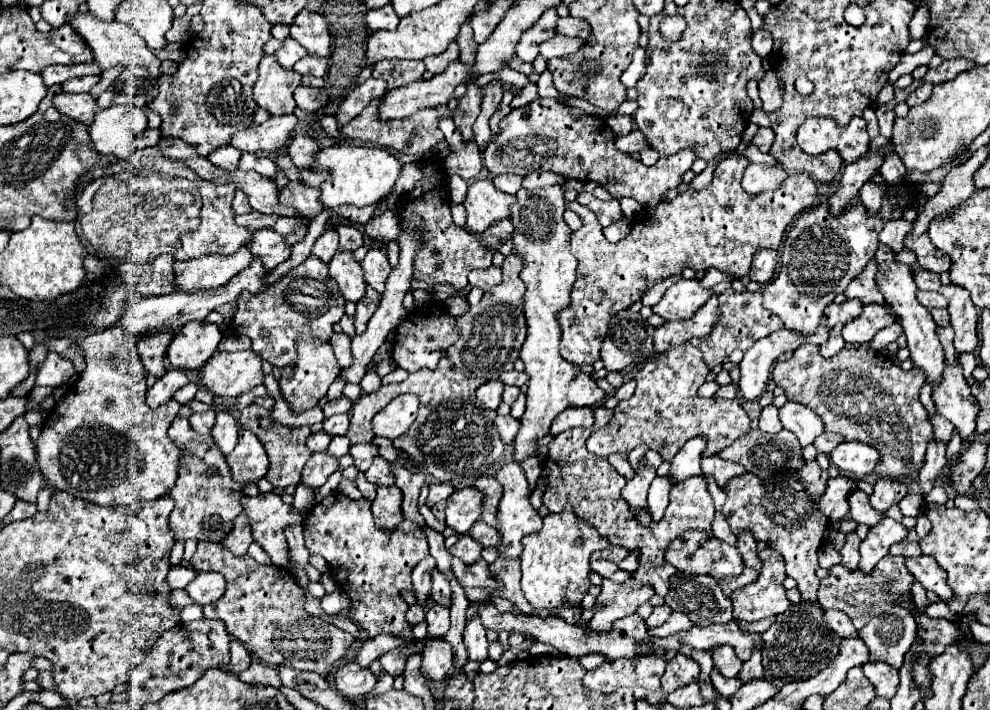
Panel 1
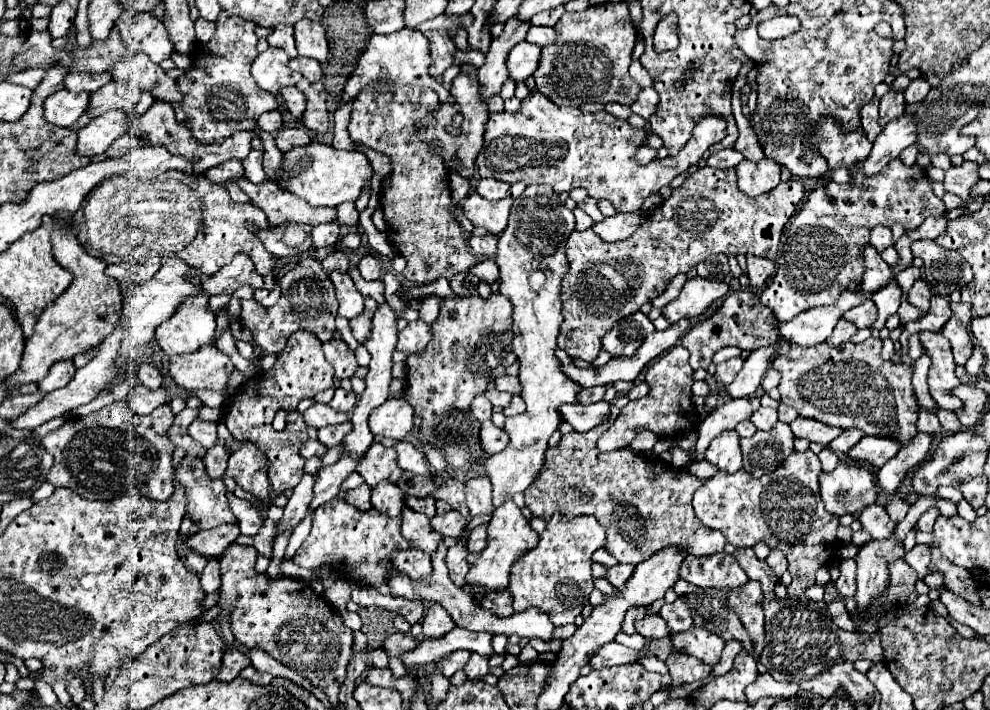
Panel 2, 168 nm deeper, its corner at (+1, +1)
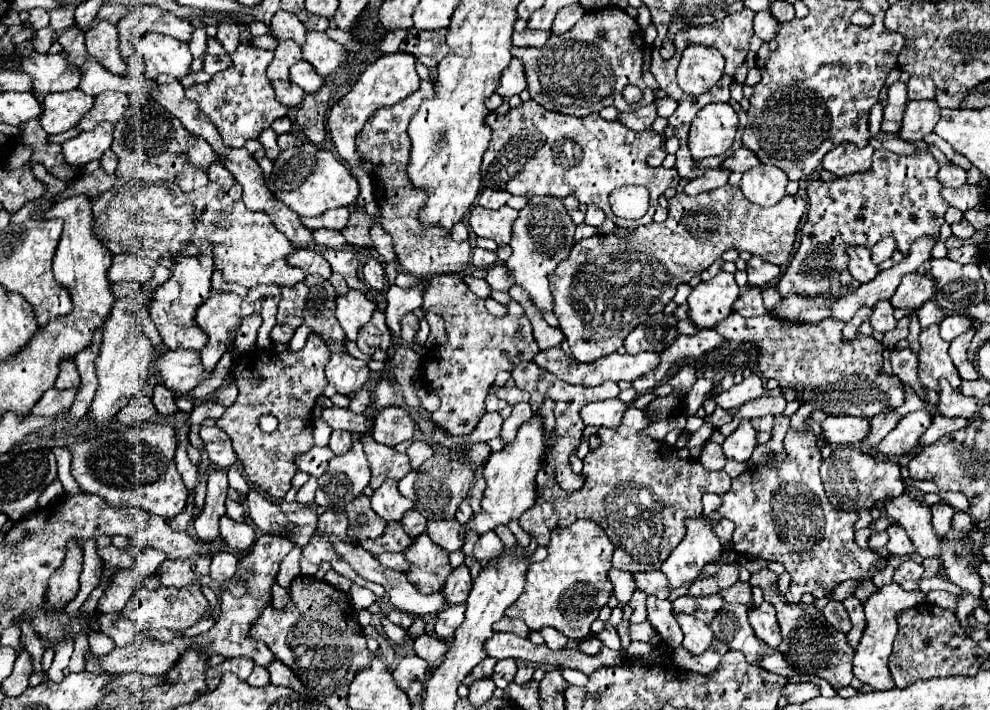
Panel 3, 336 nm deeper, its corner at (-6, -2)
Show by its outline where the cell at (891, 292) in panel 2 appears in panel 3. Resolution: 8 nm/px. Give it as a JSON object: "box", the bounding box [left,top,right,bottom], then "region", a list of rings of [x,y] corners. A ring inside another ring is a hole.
{"box":[891,272,935,310],"region":[[[919,272],[903,276],[895,296],[891,298],[891,304],[895,308],[905,308],[905,310],[917,310],[925,300],[929,300],[935,292],[935,282]]]}

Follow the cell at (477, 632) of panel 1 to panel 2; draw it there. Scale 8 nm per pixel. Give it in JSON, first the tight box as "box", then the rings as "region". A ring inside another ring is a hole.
{"box":[464,653,488,679],"region":[[[470,653],[470,659],[464,667],[468,679],[482,679],[488,673],[488,657],[480,657],[478,653]]]}

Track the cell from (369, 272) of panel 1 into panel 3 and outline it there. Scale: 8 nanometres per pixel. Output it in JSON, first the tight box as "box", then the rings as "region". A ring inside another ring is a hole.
{"box":[363,258,385,290],"region":[[[375,258],[367,260],[365,266],[363,266],[363,278],[365,282],[373,288],[373,290],[383,290],[385,288],[385,270],[383,270],[383,264]]]}

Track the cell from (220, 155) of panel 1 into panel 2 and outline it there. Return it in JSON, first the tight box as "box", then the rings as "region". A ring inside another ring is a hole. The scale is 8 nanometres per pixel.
{"box":[204,161,244,183],"region":[[[224,161],[216,167],[210,167],[204,175],[212,181],[212,183],[226,183],[234,177],[240,177],[244,173],[242,169],[242,161]]]}

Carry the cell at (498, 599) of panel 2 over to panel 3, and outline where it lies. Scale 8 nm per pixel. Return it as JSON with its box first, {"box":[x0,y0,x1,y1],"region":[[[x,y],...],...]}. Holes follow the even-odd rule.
{"box":[495,618,529,638],"region":[[[503,618],[495,624],[495,632],[511,632],[521,638],[529,638],[529,628],[519,618]]]}

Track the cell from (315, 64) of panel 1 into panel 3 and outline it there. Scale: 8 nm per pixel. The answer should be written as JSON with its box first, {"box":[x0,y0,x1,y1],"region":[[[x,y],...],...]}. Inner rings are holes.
{"box":[289,60,325,94],"region":[[[301,60],[301,62],[297,62],[297,64],[291,66],[289,80],[291,80],[295,86],[303,88],[305,94],[307,94],[307,92],[311,94],[311,92],[319,90],[319,88],[325,84],[325,80],[323,80],[319,74],[315,74],[315,70],[311,68],[311,64],[307,64],[305,60]]]}

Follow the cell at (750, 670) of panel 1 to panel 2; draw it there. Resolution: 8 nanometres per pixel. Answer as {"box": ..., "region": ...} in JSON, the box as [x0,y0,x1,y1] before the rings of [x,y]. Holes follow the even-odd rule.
{"box":[728,581,764,659],"region":[[[748,581],[740,589],[728,595],[730,609],[740,617],[744,629],[754,641],[754,657],[758,659],[764,649],[764,613],[762,613],[762,589],[758,581]]]}

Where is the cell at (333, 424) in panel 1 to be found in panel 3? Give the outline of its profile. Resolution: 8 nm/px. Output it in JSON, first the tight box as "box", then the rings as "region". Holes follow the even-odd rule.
{"box":[329,430,353,456],"region":[[[335,430],[335,432],[331,434],[329,448],[333,450],[333,454],[337,454],[337,456],[347,454],[347,450],[351,450],[351,444],[353,444],[351,432],[339,432],[339,430]]]}

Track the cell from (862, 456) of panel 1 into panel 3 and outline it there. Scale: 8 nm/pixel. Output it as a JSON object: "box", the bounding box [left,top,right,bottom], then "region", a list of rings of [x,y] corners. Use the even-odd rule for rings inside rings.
{"box":[877,410,933,456],"region":[[[917,410],[907,414],[893,432],[889,432],[877,446],[883,456],[903,456],[909,454],[917,444],[921,434],[929,428],[933,414],[927,410]]]}

